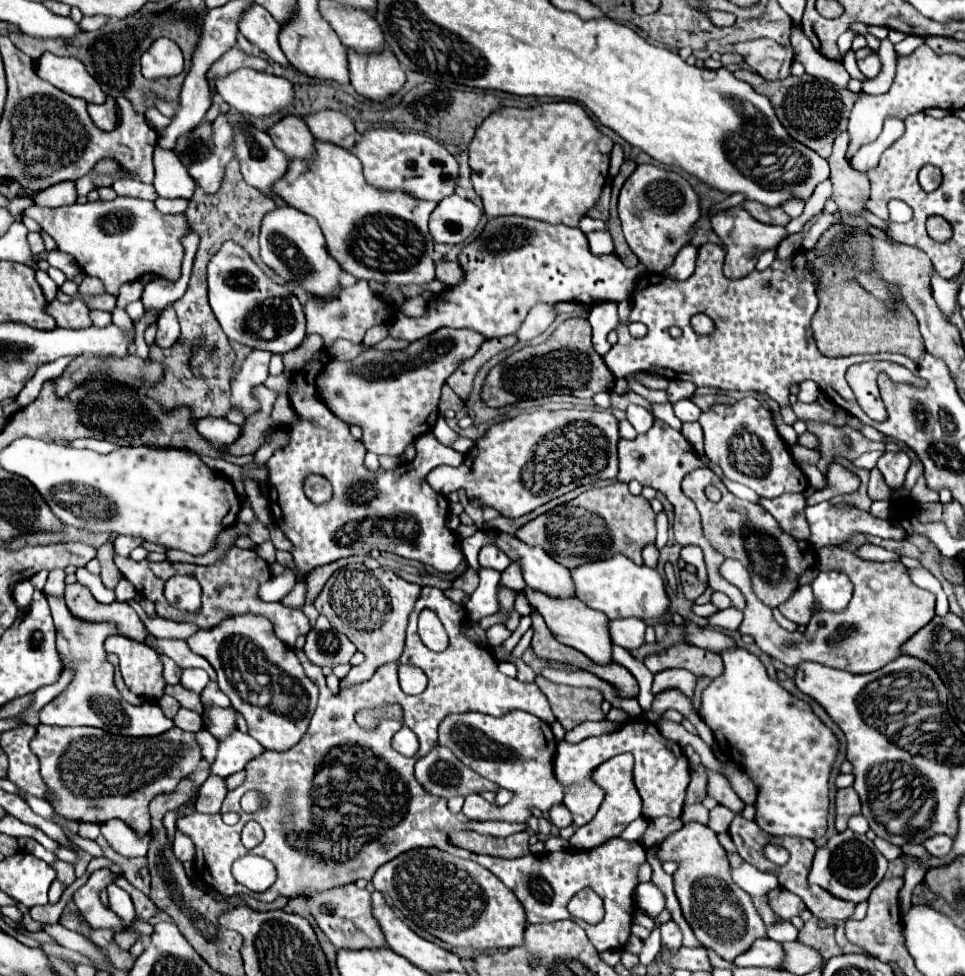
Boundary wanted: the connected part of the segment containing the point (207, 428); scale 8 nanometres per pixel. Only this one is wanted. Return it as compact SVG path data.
M201 418L197 424L197 432L217 450L225 452L229 444L233 444L239 438L241 428L235 424L229 424L223 418Z

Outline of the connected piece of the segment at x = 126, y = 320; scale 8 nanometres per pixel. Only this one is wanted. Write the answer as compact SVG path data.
M115 308L113 312L111 312L111 316L113 316L113 324L115 326L119 326L119 328L123 328L123 330L131 330L131 318L129 318L129 314L123 310L123 308Z

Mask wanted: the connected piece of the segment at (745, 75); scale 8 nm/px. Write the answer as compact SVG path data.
M735 70L735 78L751 84L755 88L755 92L767 96L775 108L779 122L789 132L789 136L799 140L801 144L805 144L807 148L811 148L813 152L817 152L823 158L831 156L831 146L837 136L835 132L839 130L839 114L849 114L855 100L859 98L857 94L853 94L845 88L839 88L827 80L817 80L809 74L803 74L801 78L787 76L785 80L769 82L769 80L763 80L755 72Z

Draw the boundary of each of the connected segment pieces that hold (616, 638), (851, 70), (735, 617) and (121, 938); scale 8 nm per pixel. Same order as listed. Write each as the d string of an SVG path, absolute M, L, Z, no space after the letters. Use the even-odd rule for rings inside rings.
M623 618L623 620L609 620L611 642L625 648L635 650L645 640L645 622L639 618Z
M849 52L849 54L847 54L847 58L845 58L845 62L843 62L843 64L845 64L845 69L851 78L859 79L863 82L868 80L858 69L856 58L853 58L853 52Z
M737 608L719 610L715 616L709 618L709 624L713 624L715 628L725 628L725 630L737 630L741 622L743 622L743 612Z
M131 928L131 930L123 930L123 932L119 932L119 934L115 936L115 942L121 944L125 950L129 950L129 948L135 944L137 938L139 938L139 932L135 932L135 930Z

